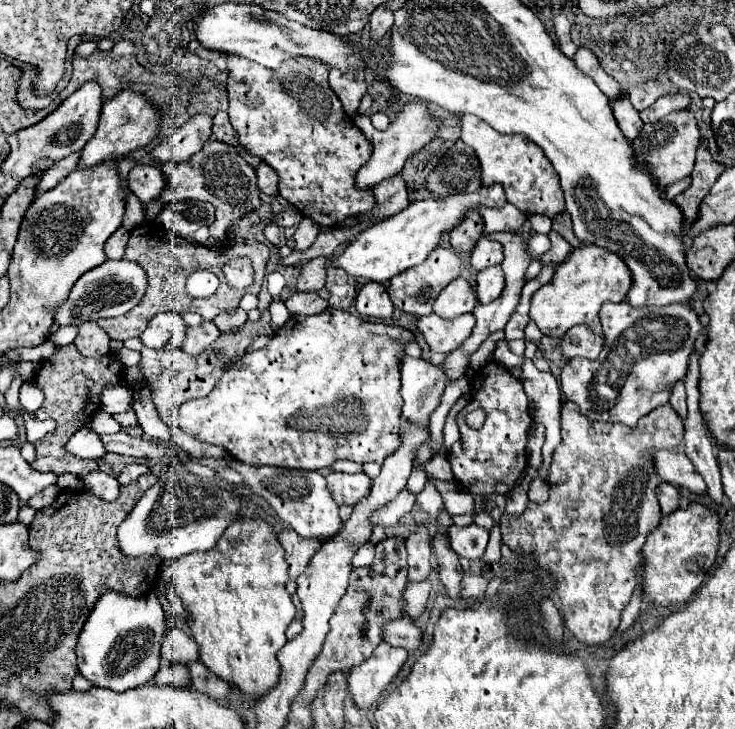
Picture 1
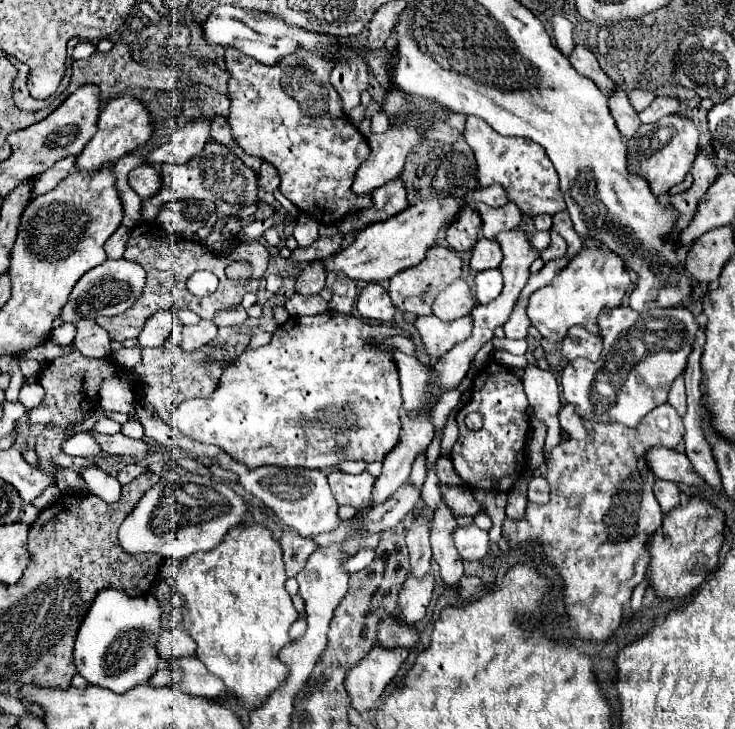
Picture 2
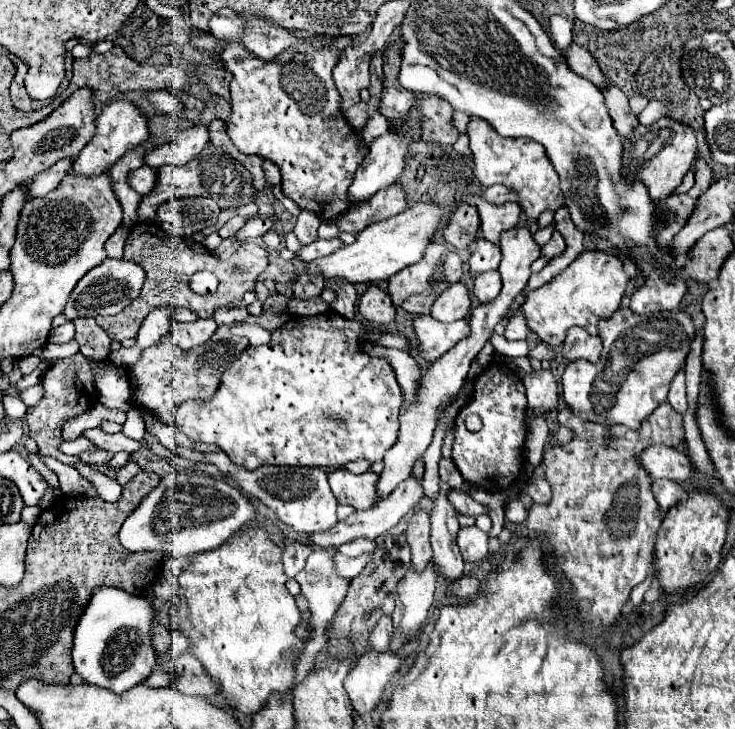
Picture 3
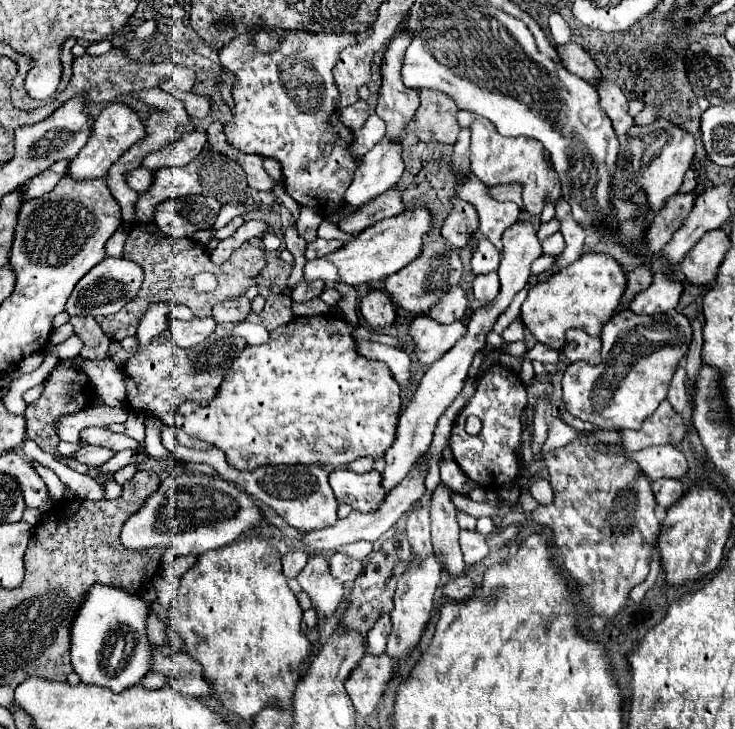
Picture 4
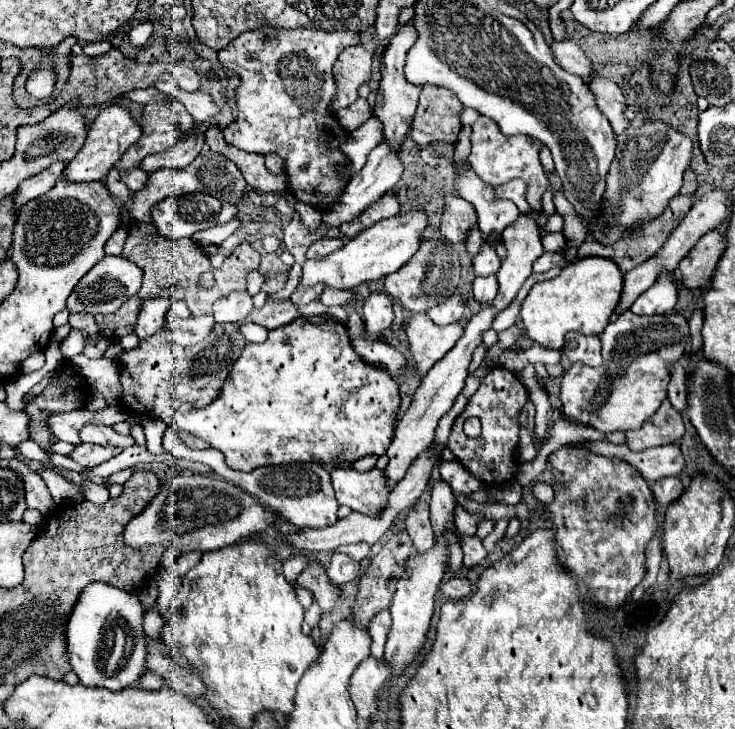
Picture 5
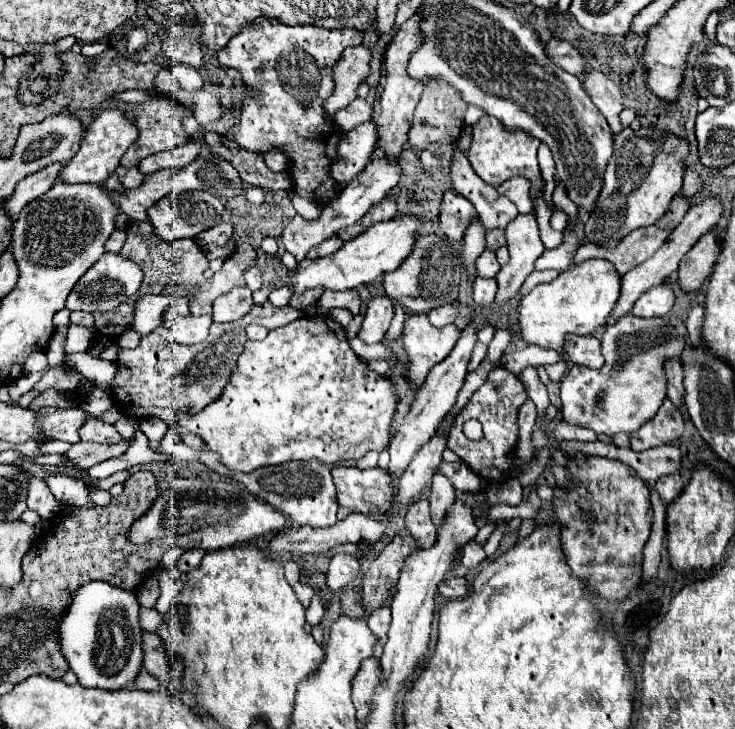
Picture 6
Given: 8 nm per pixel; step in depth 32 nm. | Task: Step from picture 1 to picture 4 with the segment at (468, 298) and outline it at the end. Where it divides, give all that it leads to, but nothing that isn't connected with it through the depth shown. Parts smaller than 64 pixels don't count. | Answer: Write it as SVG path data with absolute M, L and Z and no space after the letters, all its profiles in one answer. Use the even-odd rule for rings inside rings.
M452 286L452 290L428 312L428 316L438 324L450 324L454 320L462 320L466 308L468 308L466 292L460 286Z

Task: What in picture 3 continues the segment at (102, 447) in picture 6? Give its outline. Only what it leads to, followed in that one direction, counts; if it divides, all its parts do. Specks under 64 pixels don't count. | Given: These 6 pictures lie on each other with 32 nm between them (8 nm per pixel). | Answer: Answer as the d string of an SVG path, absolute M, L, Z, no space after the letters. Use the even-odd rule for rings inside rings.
M92 448L88 452L82 452L78 458L82 462L86 462L88 466L100 466L100 464L106 464L112 458L112 452L106 452L102 448Z

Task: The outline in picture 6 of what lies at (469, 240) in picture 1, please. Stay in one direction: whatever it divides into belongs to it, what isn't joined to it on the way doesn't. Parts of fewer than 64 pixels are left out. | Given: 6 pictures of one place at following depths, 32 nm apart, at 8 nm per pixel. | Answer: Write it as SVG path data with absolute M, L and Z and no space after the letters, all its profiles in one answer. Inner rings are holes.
M448 190L440 206L440 232L452 242L460 242L468 222L472 222L472 214L476 214L472 202L468 202L456 190Z

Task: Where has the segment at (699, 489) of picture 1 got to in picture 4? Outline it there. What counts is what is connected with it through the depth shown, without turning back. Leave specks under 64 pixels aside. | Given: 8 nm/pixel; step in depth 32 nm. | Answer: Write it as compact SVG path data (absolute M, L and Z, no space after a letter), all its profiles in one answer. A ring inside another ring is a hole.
M652 446L640 452L628 454L632 462L644 472L648 480L658 478L684 478L686 476L686 458L676 446Z

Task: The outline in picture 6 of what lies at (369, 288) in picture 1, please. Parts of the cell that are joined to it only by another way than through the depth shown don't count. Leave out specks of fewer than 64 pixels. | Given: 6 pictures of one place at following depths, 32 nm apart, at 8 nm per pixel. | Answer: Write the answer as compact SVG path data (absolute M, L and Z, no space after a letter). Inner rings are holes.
M376 296L368 302L366 306L366 314L364 314L364 320L358 328L358 338L364 342L364 344L376 344L376 342L382 342L388 326L390 326L390 320L394 316L394 308L392 308L392 302L390 298L386 296Z

